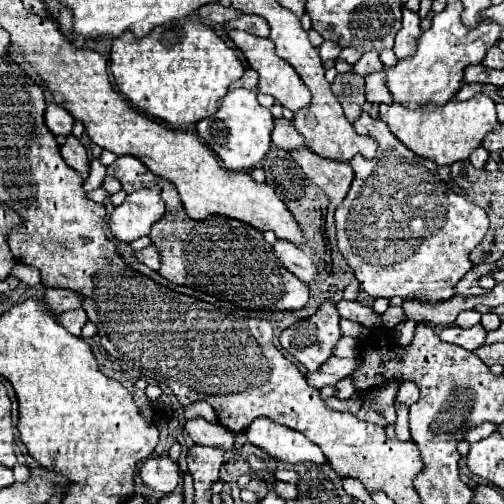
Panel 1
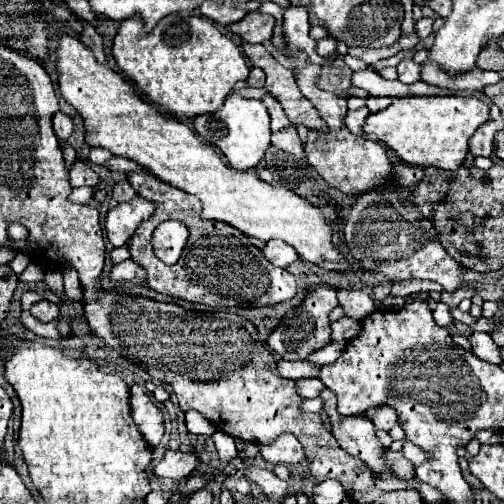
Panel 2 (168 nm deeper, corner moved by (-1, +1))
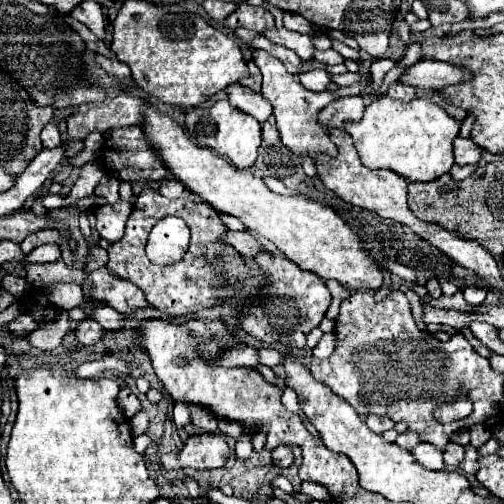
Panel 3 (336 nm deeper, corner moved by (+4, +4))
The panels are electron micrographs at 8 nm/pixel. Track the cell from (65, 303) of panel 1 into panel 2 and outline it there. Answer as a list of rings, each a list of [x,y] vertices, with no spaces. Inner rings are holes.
[[[40,301],[30,307],[30,313],[42,323],[50,323],[52,319],[58,317],[58,305],[52,301]]]

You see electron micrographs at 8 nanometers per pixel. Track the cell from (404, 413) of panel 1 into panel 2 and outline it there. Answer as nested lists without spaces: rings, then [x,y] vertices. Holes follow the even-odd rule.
[[[404,441],[404,449],[402,449],[402,455],[414,465],[414,467],[418,467],[418,465],[422,465],[422,463],[426,463],[428,461],[428,453],[424,453],[420,447],[416,447],[416,445],[412,445],[410,441]]]

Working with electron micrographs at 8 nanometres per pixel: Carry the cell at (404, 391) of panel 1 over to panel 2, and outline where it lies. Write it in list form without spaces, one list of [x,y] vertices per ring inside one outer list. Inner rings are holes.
[[[384,407],[384,409],[376,409],[376,413],[374,413],[374,417],[372,417],[372,423],[374,423],[376,429],[390,431],[390,429],[398,423],[398,417],[396,417],[394,409]]]

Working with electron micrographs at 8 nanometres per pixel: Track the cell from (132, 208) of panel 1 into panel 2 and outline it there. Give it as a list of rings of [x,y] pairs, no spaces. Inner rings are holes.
[[[138,195],[132,201],[120,203],[112,207],[106,215],[106,235],[114,247],[122,247],[128,243],[136,227],[146,221],[154,213],[154,205],[150,201],[140,199]]]

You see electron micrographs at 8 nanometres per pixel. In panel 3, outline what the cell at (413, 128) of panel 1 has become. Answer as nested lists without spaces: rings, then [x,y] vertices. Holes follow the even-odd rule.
[[[381,96],[367,104],[359,122],[347,122],[345,130],[353,138],[359,158],[367,168],[389,168],[411,182],[431,182],[455,164],[453,140],[459,134],[459,126],[453,116],[425,96],[411,102]]]

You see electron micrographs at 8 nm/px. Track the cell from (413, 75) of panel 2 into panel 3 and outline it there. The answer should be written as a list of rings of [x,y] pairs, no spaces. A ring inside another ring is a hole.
[[[395,80],[391,86],[389,86],[389,92],[387,92],[391,98],[399,98],[399,100],[411,100],[411,98],[415,98],[415,88],[413,86],[407,86],[407,84],[403,84],[403,82],[399,82],[399,80]]]

